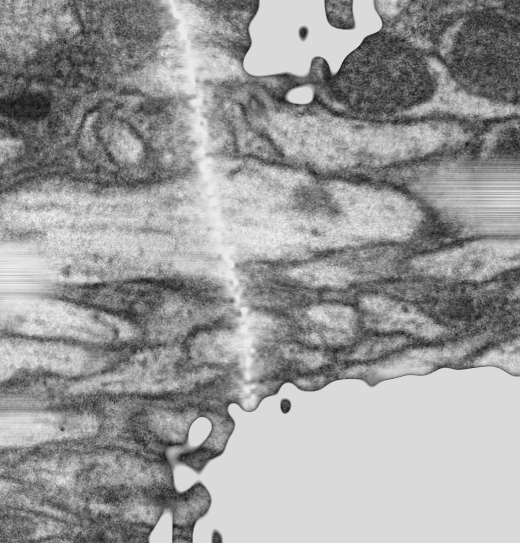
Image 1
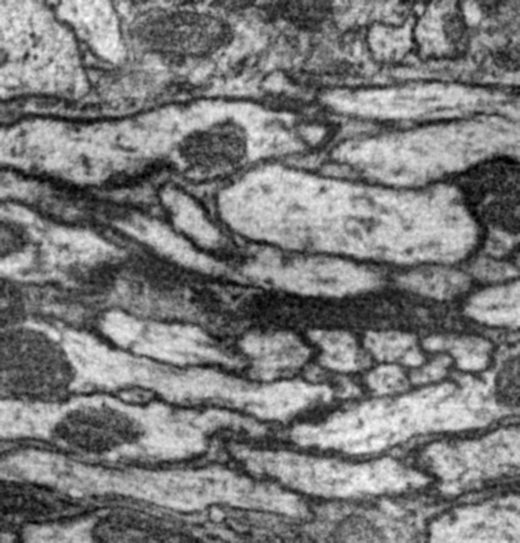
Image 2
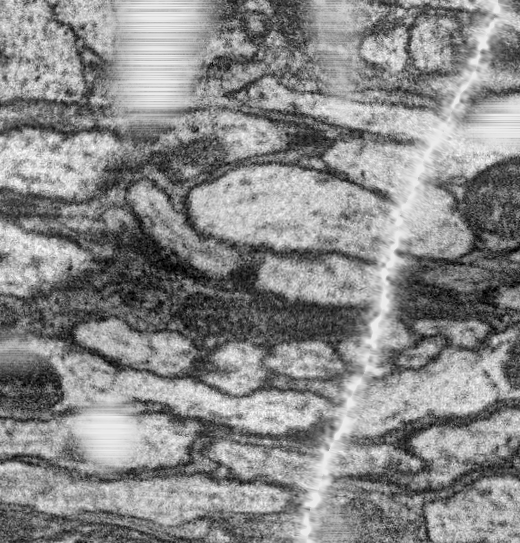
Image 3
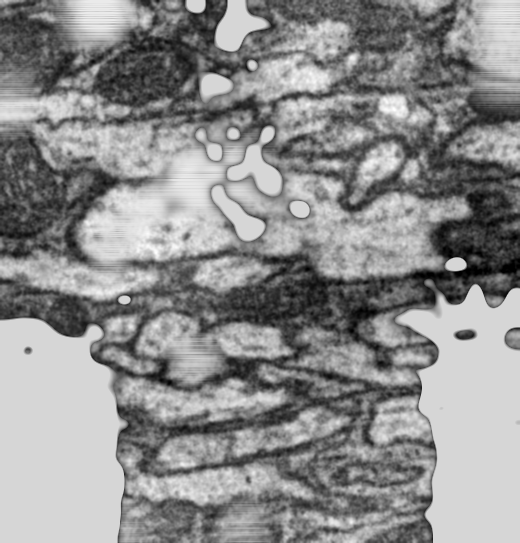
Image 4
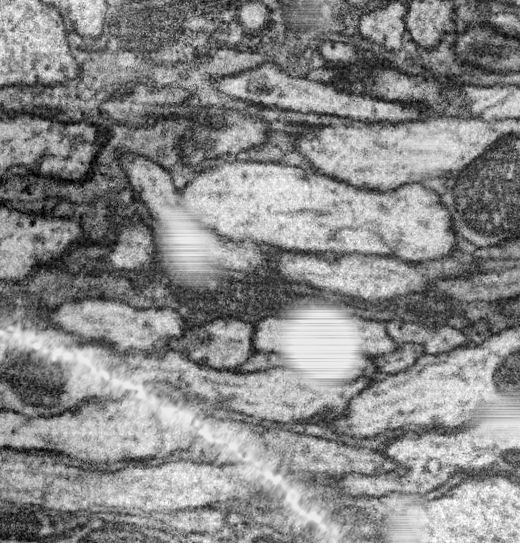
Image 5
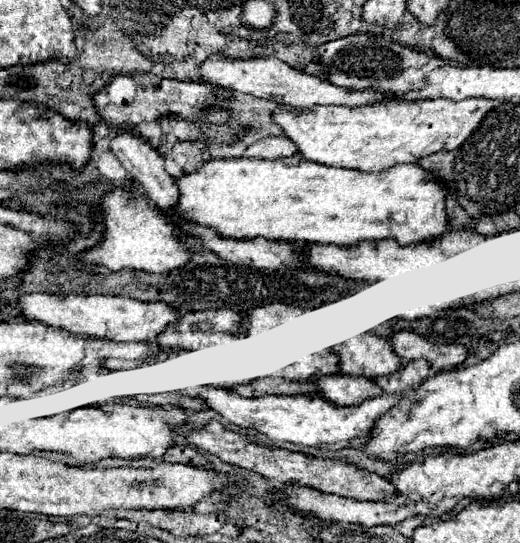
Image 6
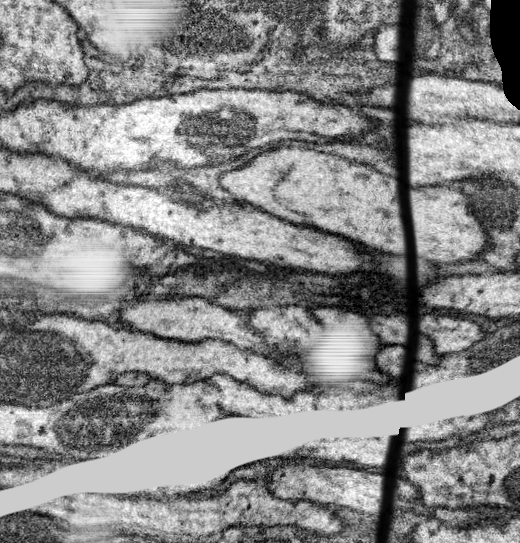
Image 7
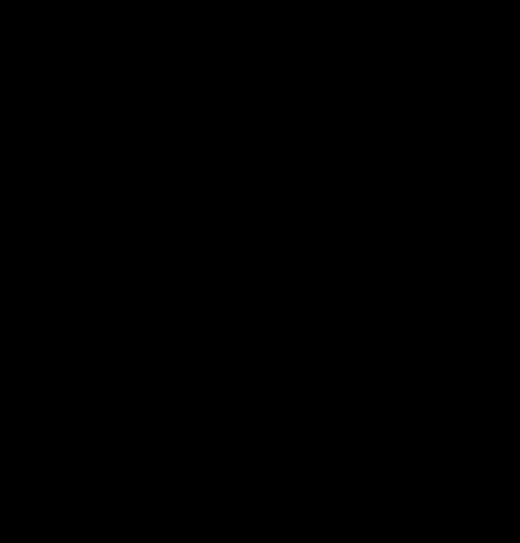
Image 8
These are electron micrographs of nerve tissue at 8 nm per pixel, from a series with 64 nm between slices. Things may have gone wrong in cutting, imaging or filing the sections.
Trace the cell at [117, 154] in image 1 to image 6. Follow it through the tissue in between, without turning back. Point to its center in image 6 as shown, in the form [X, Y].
[144, 164]

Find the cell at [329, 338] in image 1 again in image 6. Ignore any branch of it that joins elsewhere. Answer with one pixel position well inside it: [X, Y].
[360, 354]

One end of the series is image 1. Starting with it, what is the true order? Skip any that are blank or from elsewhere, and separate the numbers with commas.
1, 4, 6, 5, 3, 2, 7

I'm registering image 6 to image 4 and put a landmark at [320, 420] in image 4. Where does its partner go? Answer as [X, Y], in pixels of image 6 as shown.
[202, 431]

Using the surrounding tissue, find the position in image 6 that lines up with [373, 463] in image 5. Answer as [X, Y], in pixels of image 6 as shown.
[387, 491]

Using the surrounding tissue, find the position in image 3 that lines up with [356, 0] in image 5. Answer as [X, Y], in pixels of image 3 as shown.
[358, 15]

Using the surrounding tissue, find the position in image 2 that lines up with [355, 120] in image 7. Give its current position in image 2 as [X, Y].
[338, 129]

